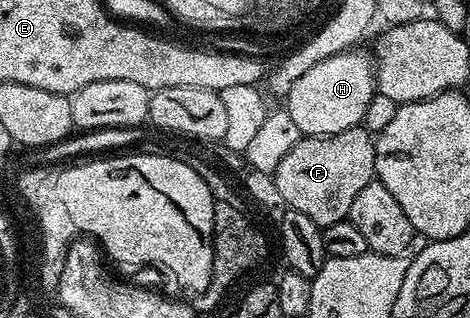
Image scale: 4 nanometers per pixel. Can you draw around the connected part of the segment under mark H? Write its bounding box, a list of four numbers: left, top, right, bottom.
[284,49,375,136]

